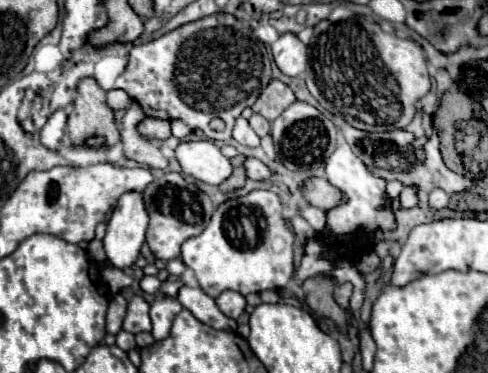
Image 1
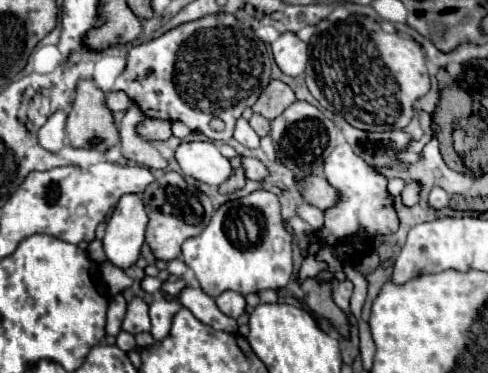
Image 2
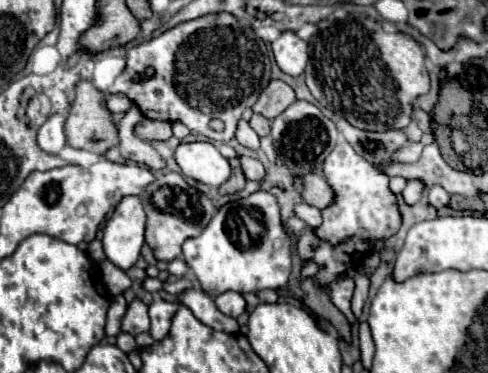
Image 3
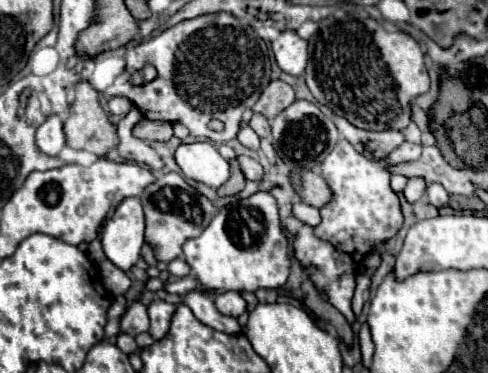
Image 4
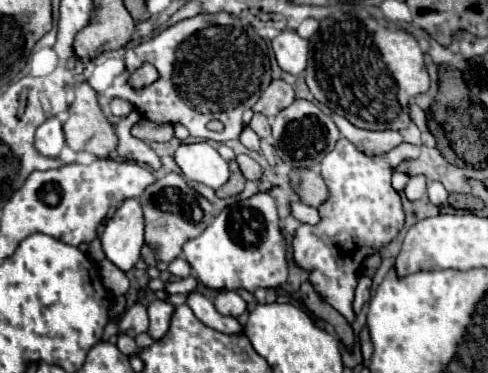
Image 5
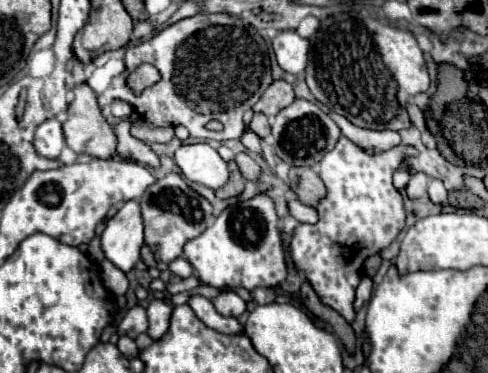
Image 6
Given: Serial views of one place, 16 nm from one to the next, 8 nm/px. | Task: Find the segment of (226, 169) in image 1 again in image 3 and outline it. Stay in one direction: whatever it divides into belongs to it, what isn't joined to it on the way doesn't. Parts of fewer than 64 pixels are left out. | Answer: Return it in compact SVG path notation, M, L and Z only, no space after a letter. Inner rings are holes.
M182 142L176 148L176 162L184 176L214 188L230 178L230 164L226 158L222 158L212 142Z

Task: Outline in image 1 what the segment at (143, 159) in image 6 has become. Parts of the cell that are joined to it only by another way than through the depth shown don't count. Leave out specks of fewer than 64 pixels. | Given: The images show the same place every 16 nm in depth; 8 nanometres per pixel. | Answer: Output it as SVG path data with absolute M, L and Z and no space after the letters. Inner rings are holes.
M134 102L124 118L122 118L122 146L124 146L124 156L130 160L136 160L138 164L146 164L150 168L166 168L168 160L160 154L160 150L146 138L142 138L136 132L136 124L144 120L144 112L140 112L140 106Z

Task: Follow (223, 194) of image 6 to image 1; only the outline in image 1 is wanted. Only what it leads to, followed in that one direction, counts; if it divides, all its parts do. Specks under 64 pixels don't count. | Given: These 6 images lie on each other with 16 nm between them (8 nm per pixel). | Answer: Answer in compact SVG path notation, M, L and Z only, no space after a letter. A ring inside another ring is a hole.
M238 154L238 156L236 156L236 158L232 158L230 162L232 162L234 172L232 172L232 176L230 176L224 184L220 184L220 190L222 190L222 192L238 190L238 188L242 188L242 186L244 186L244 182L246 182L246 172L244 172L244 166L242 166L244 156L240 156L240 154Z

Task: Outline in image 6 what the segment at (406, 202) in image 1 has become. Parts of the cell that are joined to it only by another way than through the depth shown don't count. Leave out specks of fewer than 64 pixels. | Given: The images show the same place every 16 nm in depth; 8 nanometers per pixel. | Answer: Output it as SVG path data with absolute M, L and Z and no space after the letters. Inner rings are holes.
M416 172L416 174L412 174L412 178L410 178L408 186L406 186L408 196L410 196L410 198L420 198L420 196L424 196L424 194L426 194L428 180L430 180L430 178L428 178L424 172Z

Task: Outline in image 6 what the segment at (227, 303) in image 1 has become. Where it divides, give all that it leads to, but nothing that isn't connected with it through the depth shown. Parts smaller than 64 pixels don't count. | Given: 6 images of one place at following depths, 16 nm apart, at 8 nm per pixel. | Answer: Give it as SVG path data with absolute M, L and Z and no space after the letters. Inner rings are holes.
M224 292L224 294L216 296L212 300L212 304L222 316L234 316L236 318L236 316L240 316L246 310L246 302L234 292Z

